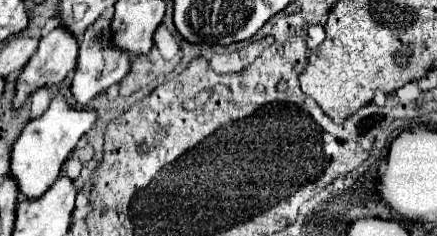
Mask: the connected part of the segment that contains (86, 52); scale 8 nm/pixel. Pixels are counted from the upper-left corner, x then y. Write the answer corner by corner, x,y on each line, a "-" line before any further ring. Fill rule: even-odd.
104,17
98,19
98,23
94,23
94,27
86,29
86,35
80,41
78,63
76,63
74,79
72,79
72,85
70,85
70,91
76,99
76,105
80,105
80,107
86,107
98,93
104,93
114,83
120,83
130,71
128,53
110,45
108,37
102,41
102,33
110,33
110,19
104,19

